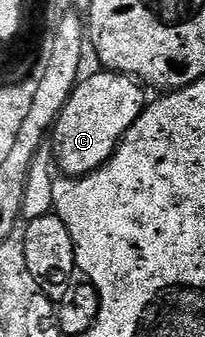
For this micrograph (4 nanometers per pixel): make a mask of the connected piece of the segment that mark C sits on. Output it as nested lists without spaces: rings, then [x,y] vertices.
[[[106,68],[98,72],[100,74],[91,74],[88,78],[86,75],[76,85],[65,108],[61,108],[49,140],[53,147],[54,165],[60,171],[63,169],[64,175],[73,178],[81,178],[104,166],[115,155],[119,141],[149,104],[148,91],[130,74],[119,74]]]

